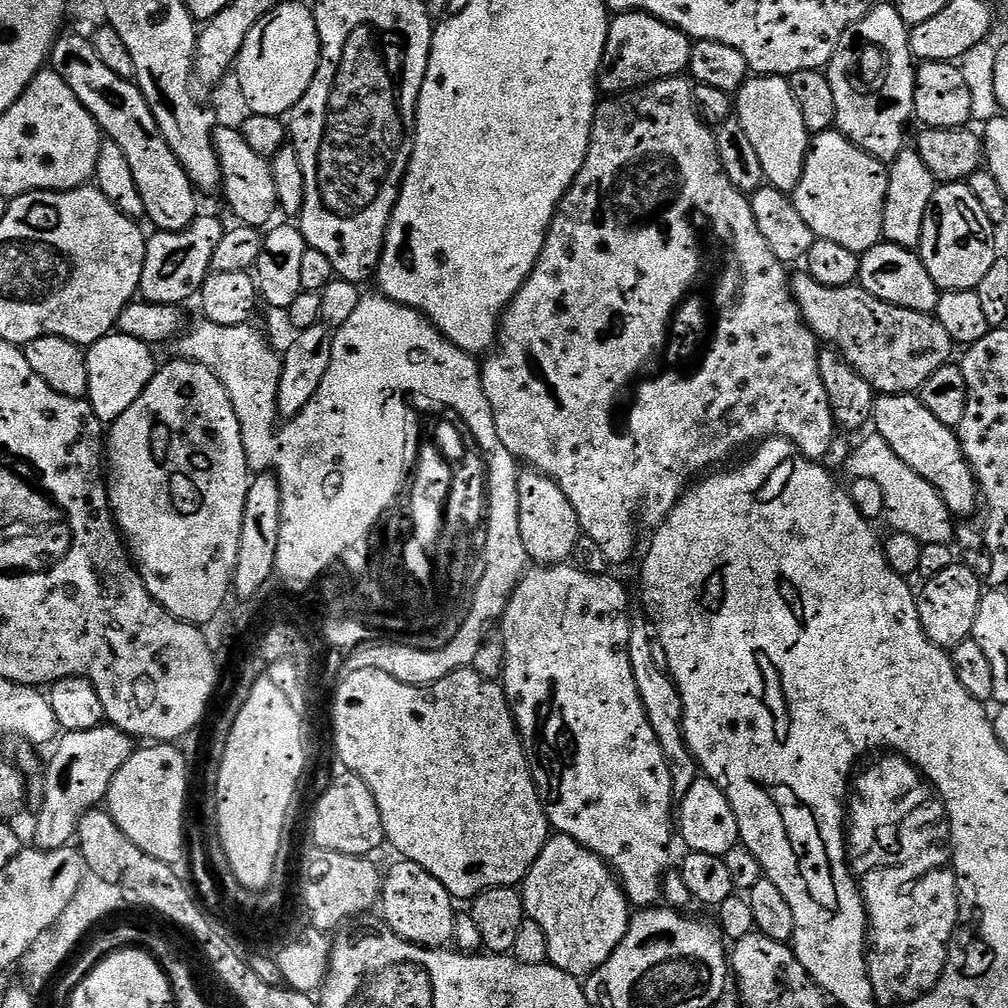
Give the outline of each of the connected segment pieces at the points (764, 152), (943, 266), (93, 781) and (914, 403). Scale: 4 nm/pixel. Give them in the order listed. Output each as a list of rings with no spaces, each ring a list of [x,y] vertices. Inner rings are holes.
[[[757,76],[744,81],[734,100],[735,119],[742,122],[750,143],[762,161],[765,181],[779,192],[793,193],[802,178],[810,147],[810,133],[802,122],[802,110],[790,94],[787,79],[782,76]]]
[[[967,183],[940,184],[930,198],[926,218],[922,222],[922,238],[918,255],[930,278],[945,292],[970,292],[994,266],[997,229],[986,218],[978,198],[974,198]]]
[[[105,722],[94,730],[64,732],[55,748],[56,753],[49,764],[47,761],[46,771],[42,776],[44,801],[40,804],[36,829],[32,832],[31,843],[41,852],[67,848],[77,839],[80,820],[89,809],[95,809],[105,803],[112,779],[132,756],[134,740],[122,730]]]
[[[877,395],[876,403],[872,405],[872,420],[876,424],[875,435],[886,438],[886,442],[890,442],[890,450],[894,450],[894,454],[914,470],[914,474],[926,478],[926,482],[938,490],[953,517],[968,518],[977,511],[980,489],[976,486],[976,476],[968,465],[968,459],[964,457],[960,437],[926,410],[919,395]]]

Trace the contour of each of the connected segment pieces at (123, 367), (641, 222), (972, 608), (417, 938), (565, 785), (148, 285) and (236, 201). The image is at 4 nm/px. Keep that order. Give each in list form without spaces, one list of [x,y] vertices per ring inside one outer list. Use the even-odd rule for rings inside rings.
[[[109,334],[87,349],[88,395],[94,414],[102,422],[111,422],[126,411],[152,381],[158,361],[152,357],[153,349],[133,336]]]
[[[684,78],[653,80],[652,83],[646,84],[642,88],[612,94],[599,101],[596,117],[592,123],[590,146],[586,154],[584,169],[577,174],[564,199],[560,201],[560,207],[556,209],[552,226],[544,238],[540,258],[536,261],[534,270],[528,275],[524,285],[518,290],[516,297],[508,303],[507,310],[500,317],[494,351],[487,357],[487,359],[489,358],[488,361],[483,361],[480,370],[486,402],[490,402],[490,410],[494,414],[494,426],[498,430],[500,448],[505,453],[508,451],[507,455],[517,461],[529,460],[532,463],[529,465],[535,466],[559,486],[562,494],[566,494],[570,506],[574,506],[574,510],[578,514],[583,535],[594,538],[594,542],[598,542],[598,546],[602,546],[602,554],[606,554],[608,563],[612,566],[631,558],[632,551],[636,548],[636,519],[640,519],[644,524],[652,524],[651,526],[660,525],[674,510],[674,506],[680,501],[682,493],[693,483],[694,478],[707,473],[709,470],[716,470],[727,465],[729,463],[727,460],[735,452],[742,451],[747,444],[756,446],[769,438],[783,438],[789,440],[804,459],[820,462],[823,461],[826,450],[830,450],[830,442],[835,440],[838,435],[836,424],[832,421],[830,402],[826,398],[826,390],[822,386],[822,378],[820,377],[821,349],[818,347],[815,334],[800,318],[800,307],[792,299],[789,273],[784,273],[787,272],[785,265],[780,263],[778,257],[770,250],[770,246],[766,246],[766,238],[762,238],[762,234],[758,231],[758,222],[754,222],[751,199],[745,193],[739,192],[730,182],[730,178],[726,178],[726,174],[722,170],[722,162],[718,158],[713,129],[709,128],[707,124],[703,124],[699,116],[696,115],[696,110],[692,106],[693,85],[687,79],[685,80]]]
[[[956,562],[952,567],[942,570],[942,574],[924,580],[922,586],[924,589],[919,589],[916,605],[926,638],[945,650],[951,650],[958,642],[969,639],[982,595],[982,585],[974,570],[970,570],[963,562]]]
[[[403,858],[397,859],[395,862],[397,864],[389,872],[385,871],[383,873],[378,901],[378,912],[384,915],[384,920],[388,923],[385,924],[387,931],[394,933],[398,938],[402,938],[406,942],[419,944],[421,948],[443,949],[447,945],[444,943],[447,940],[449,943],[456,931],[458,912],[457,909],[452,909],[454,897],[429,872],[422,870],[422,866],[418,866],[418,862],[410,862]]]
[[[565,562],[563,564],[554,564],[551,566],[532,566],[527,569],[520,579],[520,583],[513,590],[512,596],[508,600],[505,607],[504,615],[498,621],[498,628],[500,627],[500,636],[504,639],[504,680],[502,679],[502,687],[504,689],[504,696],[508,700],[508,709],[512,711],[512,718],[516,722],[516,728],[520,731],[520,741],[524,743],[524,756],[528,759],[528,773],[532,776],[532,781],[536,787],[536,792],[540,796],[540,807],[544,810],[544,816],[548,819],[549,825],[559,835],[569,836],[574,838],[584,848],[598,857],[599,860],[604,861],[609,868],[612,869],[617,880],[620,881],[620,886],[624,890],[624,895],[627,896],[629,905],[633,909],[643,910],[651,908],[661,903],[661,888],[663,886],[663,878],[665,872],[670,868],[668,863],[668,847],[672,844],[672,836],[674,840],[674,797],[672,794],[672,775],[668,769],[668,759],[662,754],[662,746],[658,746],[654,730],[650,726],[650,722],[646,718],[646,710],[642,706],[642,698],[638,694],[638,686],[634,682],[634,674],[630,666],[630,654],[628,653],[628,643],[630,642],[630,630],[632,629],[632,621],[630,619],[630,611],[628,612],[628,592],[619,584],[618,581],[612,577],[612,574],[605,574],[602,576],[592,576],[589,572],[584,572],[580,568],[573,566],[571,563]]]
[[[197,215],[192,224],[181,232],[153,231],[147,237],[146,258],[140,279],[139,295],[149,304],[171,304],[181,306],[195,297],[204,280],[212,272],[214,249],[222,242],[226,230],[216,216]]]
[[[217,127],[212,133],[212,141],[222,166],[222,197],[228,208],[237,216],[239,223],[246,228],[263,229],[273,223],[272,215],[277,215],[278,190],[274,190],[274,174],[272,165],[267,159],[254,150],[250,150],[250,142],[246,142],[243,131],[239,127]],[[272,220],[272,221],[271,221]]]

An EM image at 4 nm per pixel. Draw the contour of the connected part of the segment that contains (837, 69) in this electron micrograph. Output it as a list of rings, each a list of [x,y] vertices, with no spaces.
[[[877,3],[876,7],[871,8],[861,20],[851,24],[842,34],[826,69],[830,90],[834,90],[835,127],[854,146],[858,146],[874,159],[885,162],[896,160],[898,154],[904,151],[904,131],[907,130],[908,123],[913,123],[916,111],[914,90],[917,65],[910,50],[909,31],[910,26],[902,18],[902,14],[898,14],[895,3]]]

